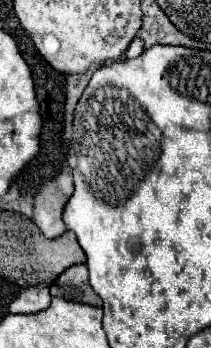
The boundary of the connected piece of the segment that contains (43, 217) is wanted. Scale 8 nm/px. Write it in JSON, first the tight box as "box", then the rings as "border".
{"box":[34,172,72,238],"border":[[[60,172],[58,176],[44,182],[44,186],[34,196],[34,224],[46,238],[60,236],[66,226],[62,222],[62,208],[72,196],[72,174]]]}

